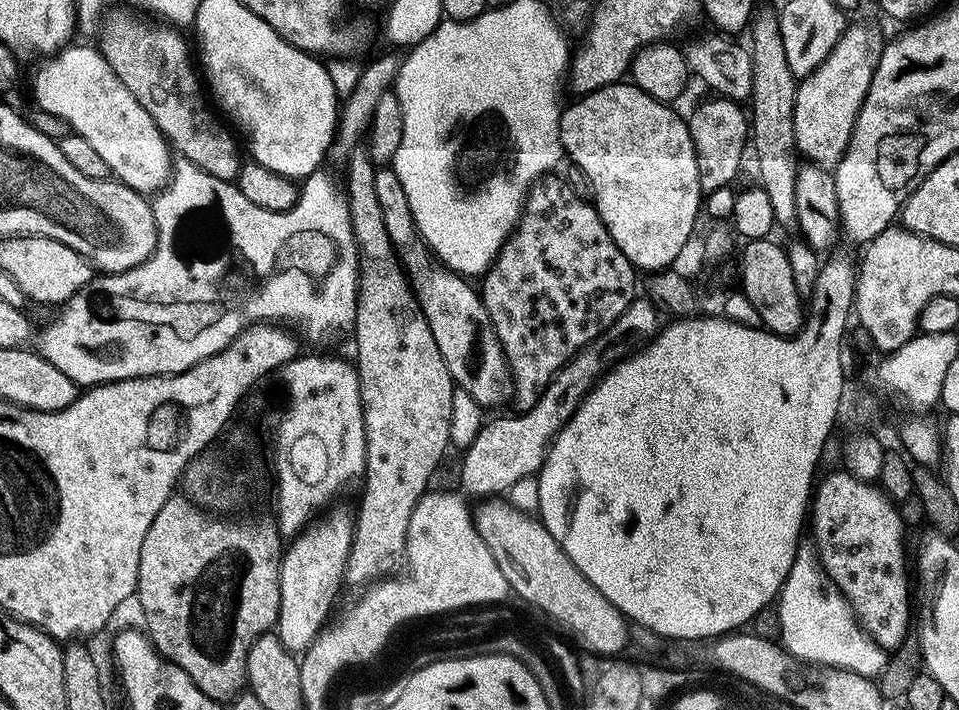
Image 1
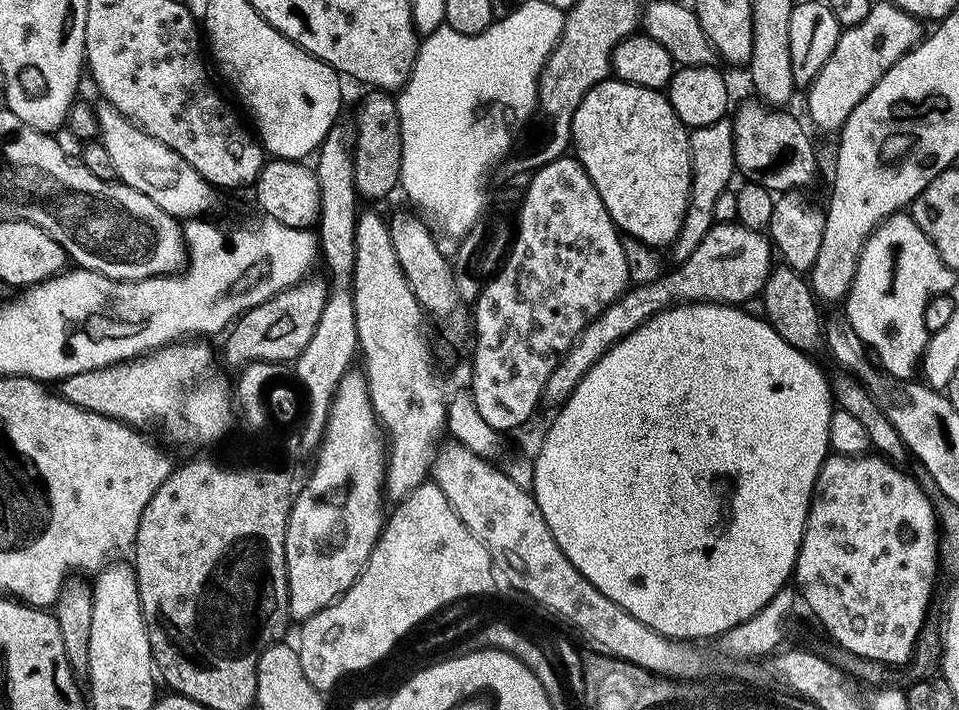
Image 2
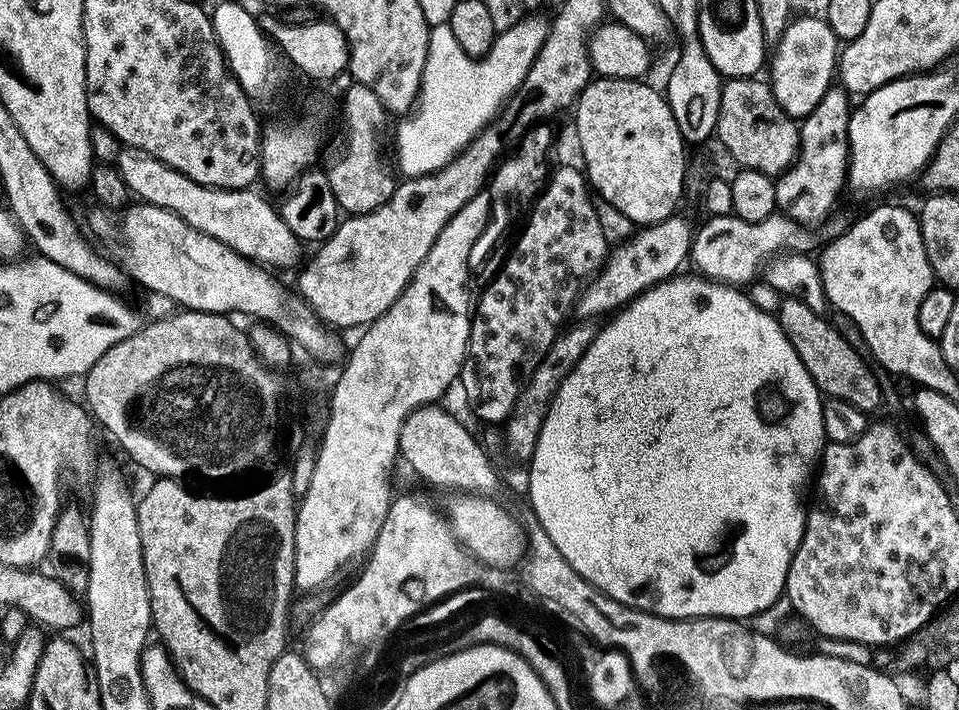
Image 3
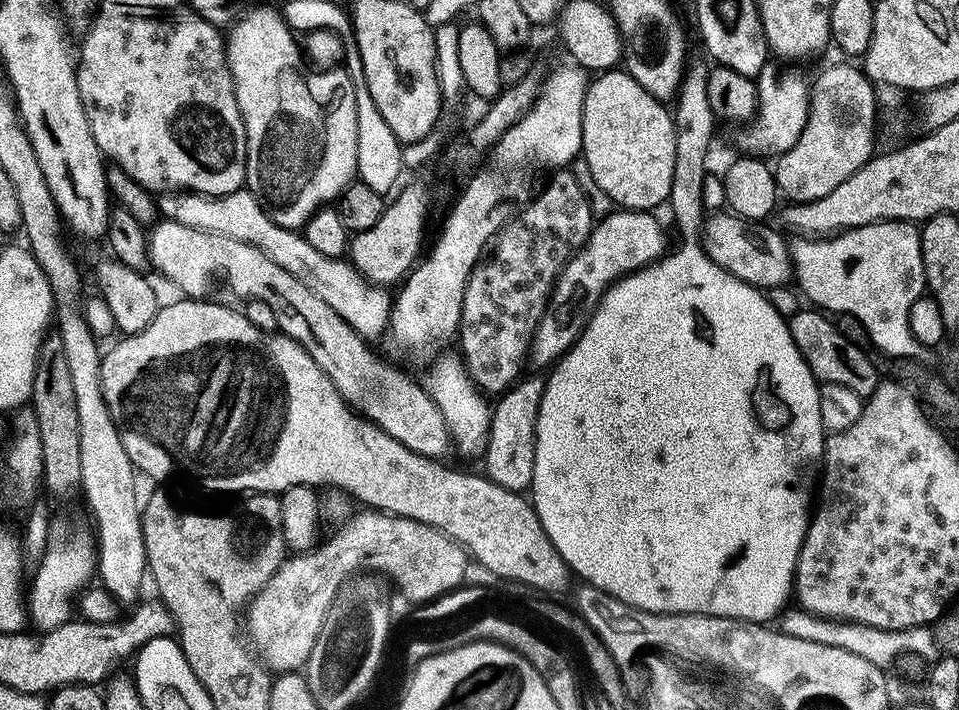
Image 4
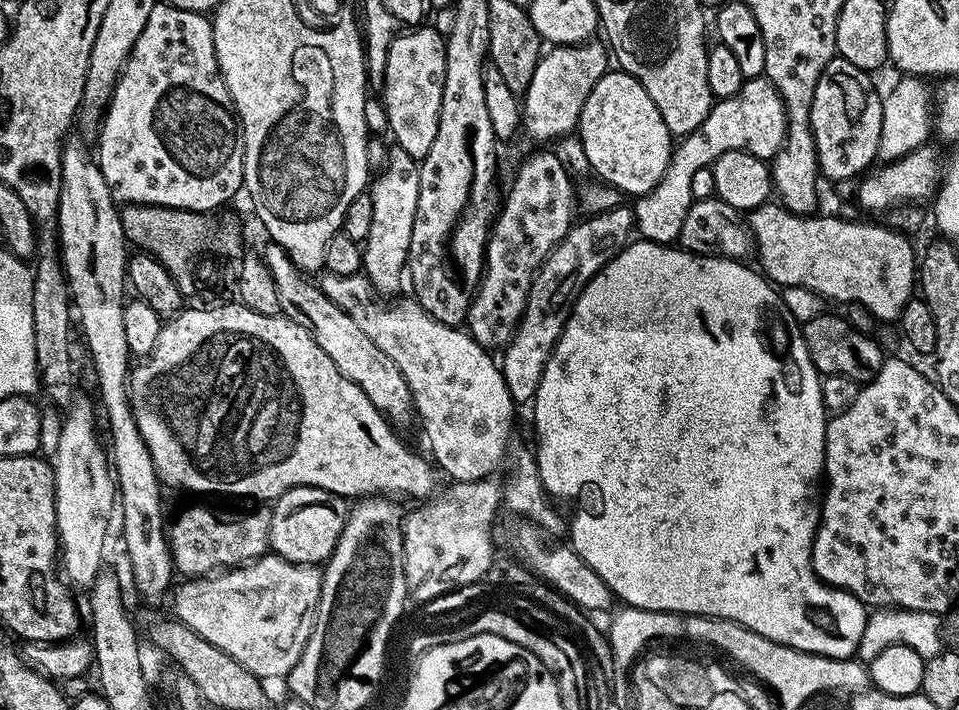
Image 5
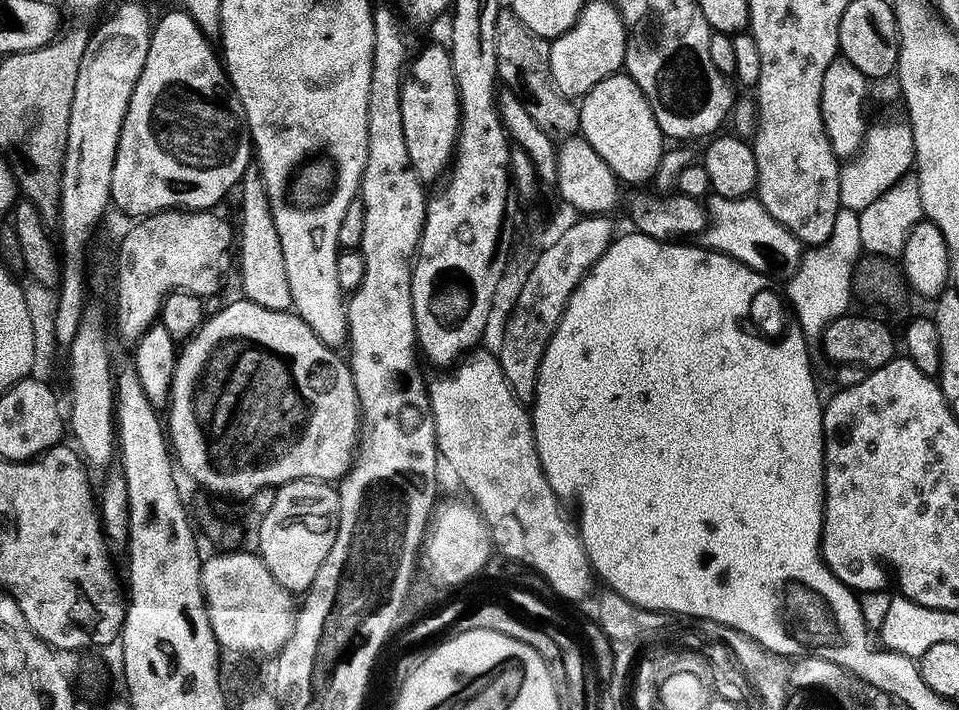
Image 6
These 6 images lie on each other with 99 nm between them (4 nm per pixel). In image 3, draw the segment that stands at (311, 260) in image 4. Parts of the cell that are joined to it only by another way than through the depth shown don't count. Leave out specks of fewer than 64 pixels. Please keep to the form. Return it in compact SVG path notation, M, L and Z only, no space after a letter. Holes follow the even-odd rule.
M124 150L118 169L133 197L178 214L178 218L198 231L210 234L210 238L218 238L218 242L230 246L238 255L272 270L292 268L301 263L302 241L293 234L290 226L286 226L277 205L259 196L256 190L207 188L139 150Z

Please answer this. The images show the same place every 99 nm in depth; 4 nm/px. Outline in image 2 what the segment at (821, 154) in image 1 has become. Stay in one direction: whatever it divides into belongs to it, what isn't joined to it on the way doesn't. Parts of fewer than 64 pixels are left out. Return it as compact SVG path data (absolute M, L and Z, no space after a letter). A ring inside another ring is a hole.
M891 2L873 3L870 14L866 14L866 18L862 18L862 22L858 22L858 26L841 31L826 66L822 66L820 73L812 79L811 84L807 85L809 118L824 132L833 131L832 133L835 133L843 128L846 118L850 118L854 106L858 106L858 102L862 102L862 98L866 98L866 94L870 94L870 90L876 85L878 78L882 78L882 74L886 74L886 70L890 70L890 66L894 66L894 62L898 62L898 58L905 56L915 44L920 43L922 39L920 28L922 28L921 21L917 20L915 16L906 14L901 8L894 7Z

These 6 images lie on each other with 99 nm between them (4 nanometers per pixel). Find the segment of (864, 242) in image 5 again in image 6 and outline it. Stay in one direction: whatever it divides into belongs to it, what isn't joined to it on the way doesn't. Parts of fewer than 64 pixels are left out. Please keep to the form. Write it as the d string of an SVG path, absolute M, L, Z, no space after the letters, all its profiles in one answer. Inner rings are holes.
M712 194L707 197L708 226L702 233L702 240L713 253L725 252L729 261L744 264L747 268L763 269L764 260L781 264L787 270L795 269L802 255L802 245L786 226L782 226L762 206L762 202L752 196L742 198L722 198Z

